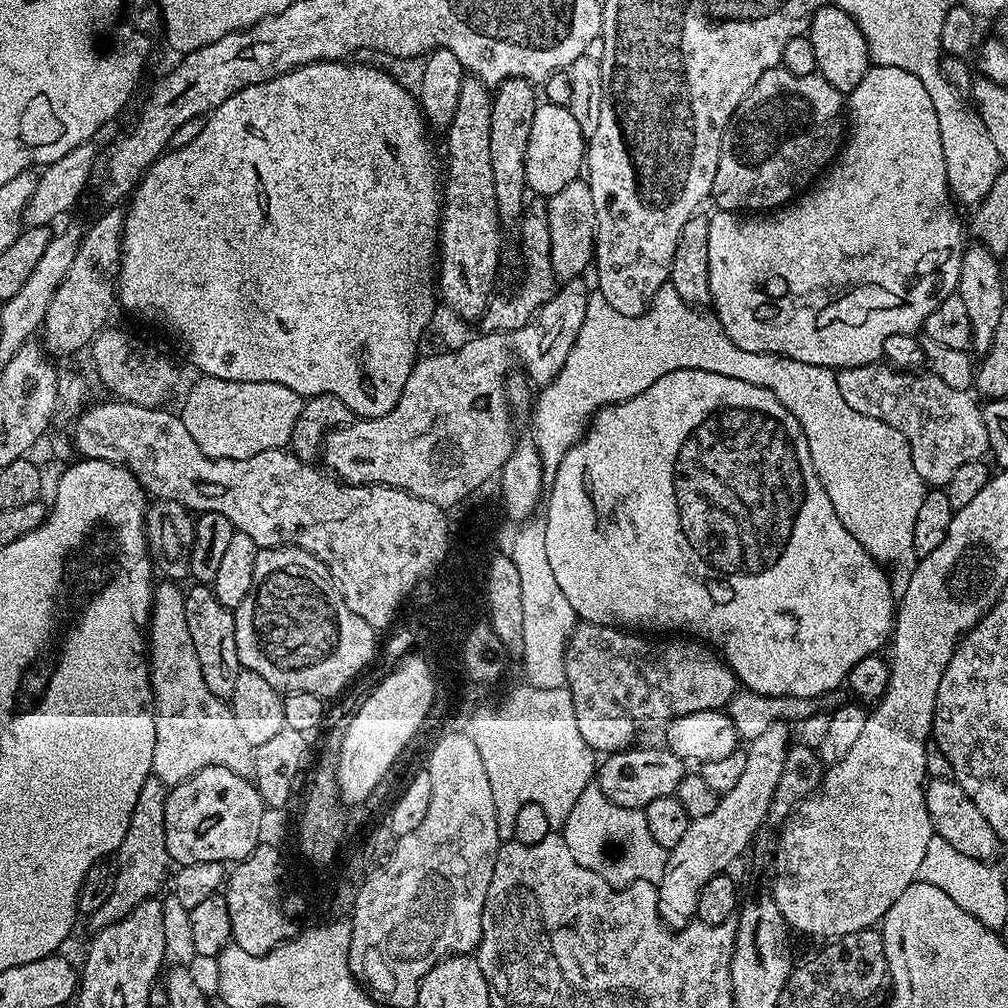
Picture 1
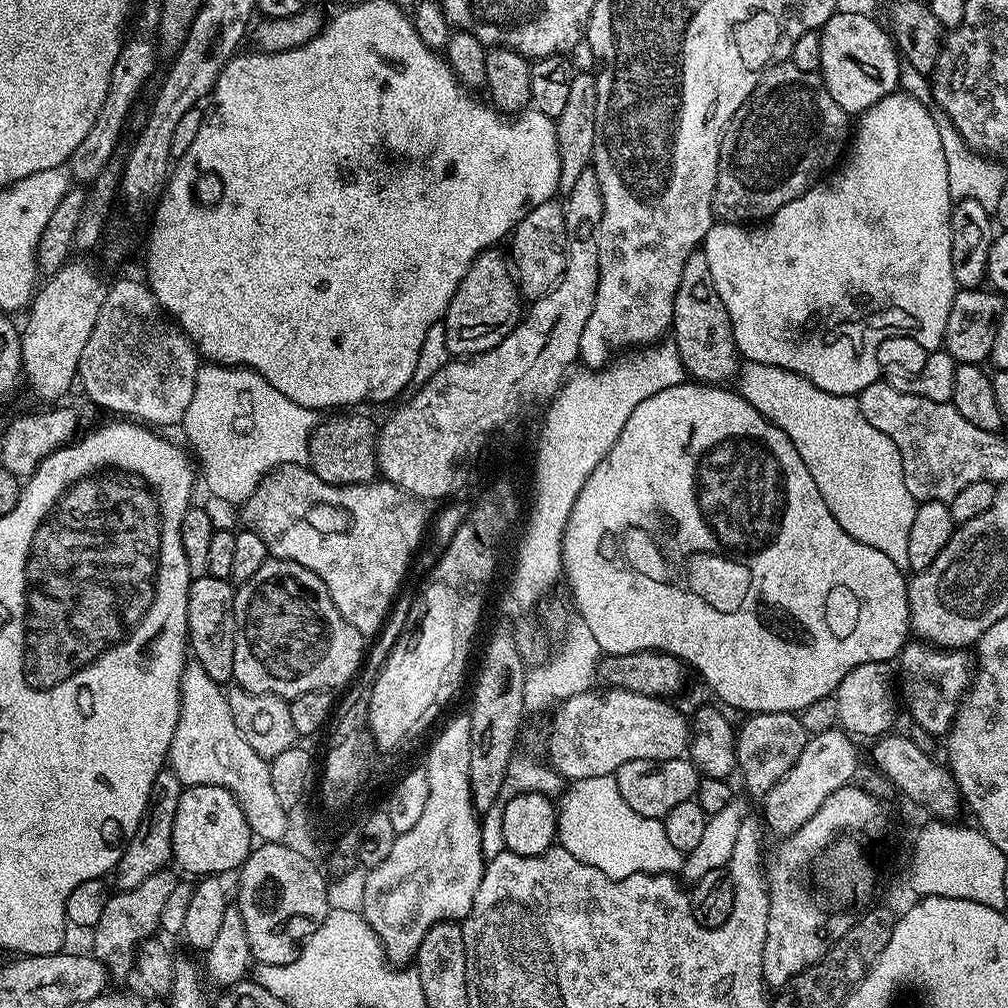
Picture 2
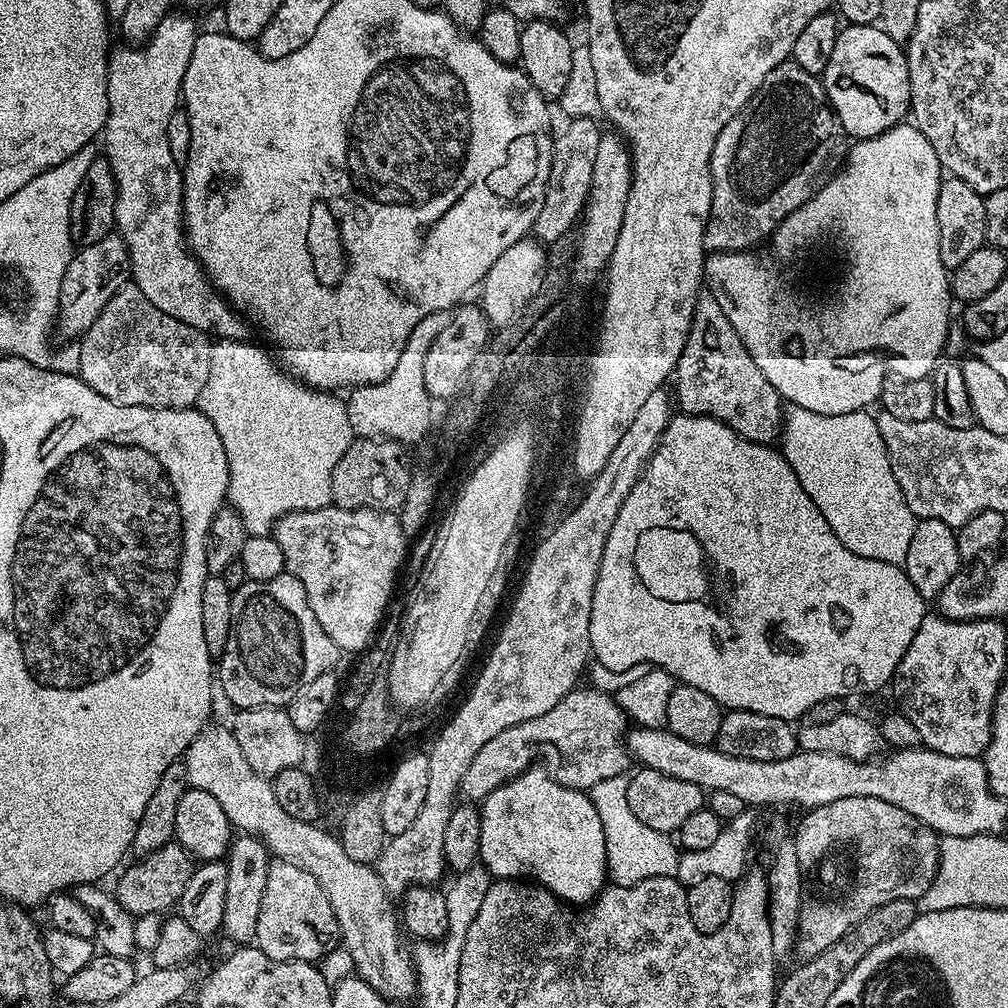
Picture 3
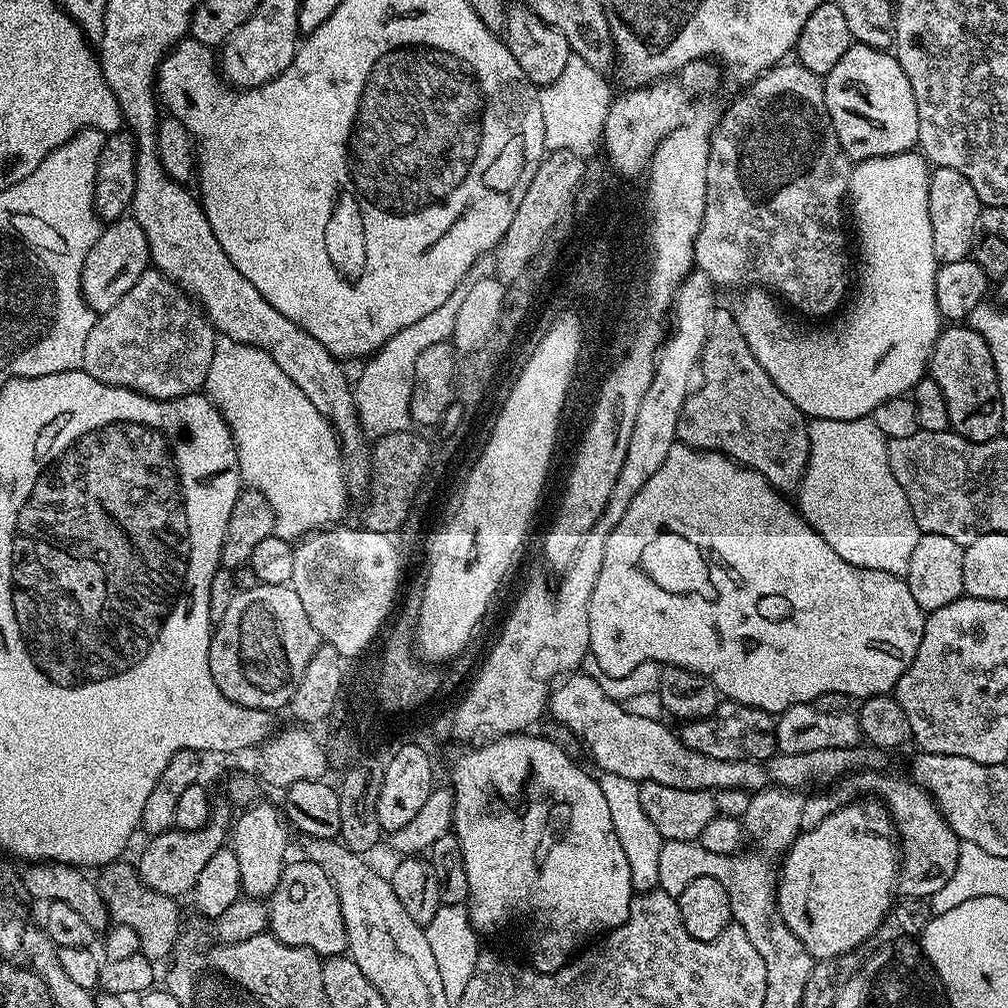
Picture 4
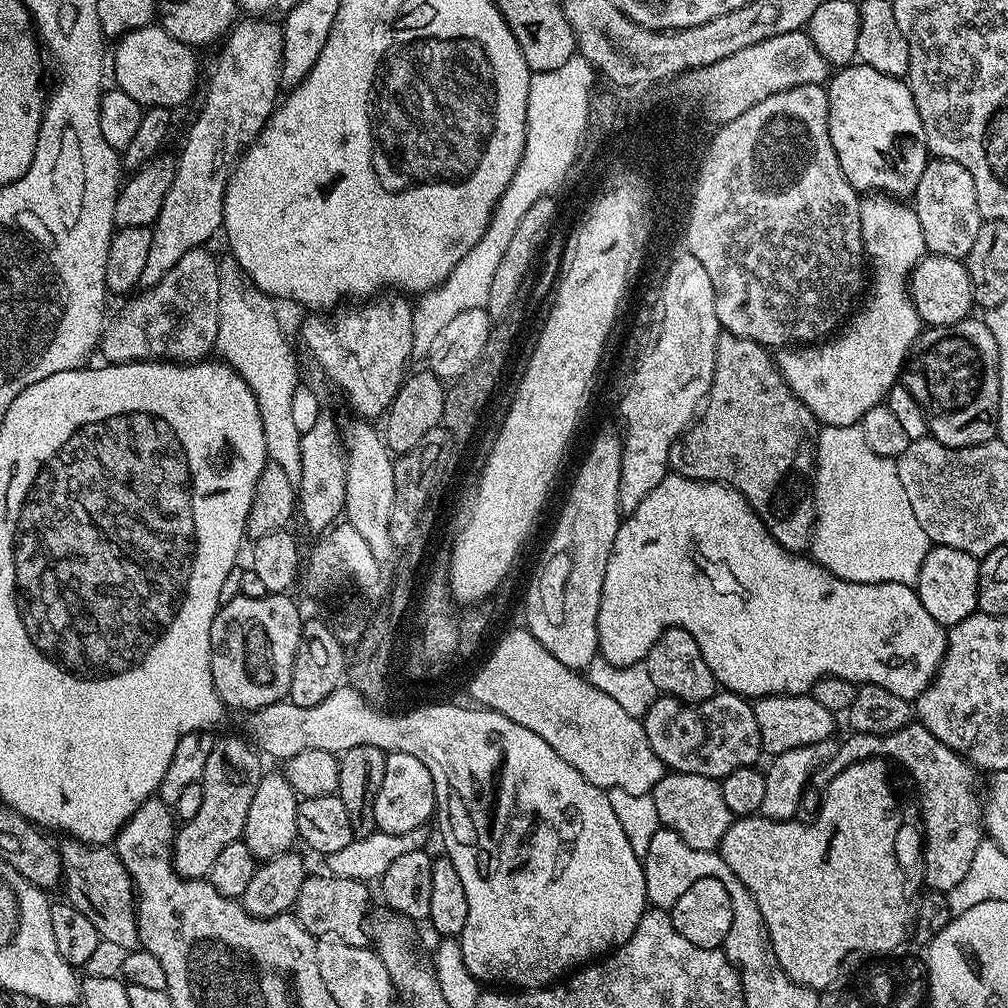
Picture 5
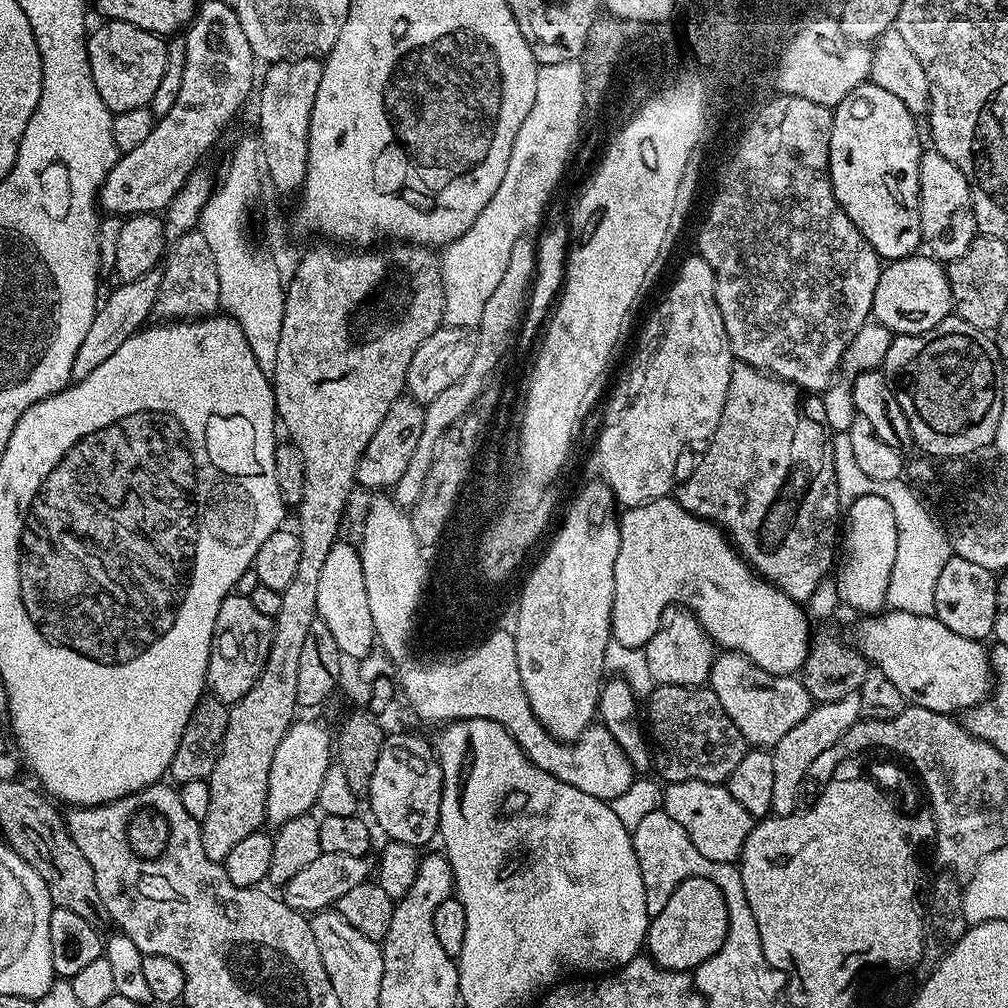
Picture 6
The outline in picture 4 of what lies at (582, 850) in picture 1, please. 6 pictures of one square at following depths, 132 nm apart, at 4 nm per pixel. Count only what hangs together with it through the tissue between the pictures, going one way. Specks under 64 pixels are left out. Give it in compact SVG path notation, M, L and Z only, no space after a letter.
M604 772L599 777L602 795L610 805L610 818L614 821L614 834L618 834L618 842L622 842L622 851L626 853L626 862L630 862L630 878L632 887L637 893L651 892L658 885L658 854L662 850L665 839L658 834L654 822L646 818L646 810L642 810L640 784L630 778L622 778L622 774Z

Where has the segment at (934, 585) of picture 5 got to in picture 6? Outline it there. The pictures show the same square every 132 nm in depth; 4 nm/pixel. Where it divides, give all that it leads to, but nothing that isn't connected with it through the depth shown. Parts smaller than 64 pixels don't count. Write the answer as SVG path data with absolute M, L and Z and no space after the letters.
M954 554L948 559L946 566L942 566L938 587L934 589L936 619L942 622L942 626L954 630L954 634L962 634L962 638L987 641L994 630L996 581L997 577L990 570L986 570L986 566L966 562L966 558Z

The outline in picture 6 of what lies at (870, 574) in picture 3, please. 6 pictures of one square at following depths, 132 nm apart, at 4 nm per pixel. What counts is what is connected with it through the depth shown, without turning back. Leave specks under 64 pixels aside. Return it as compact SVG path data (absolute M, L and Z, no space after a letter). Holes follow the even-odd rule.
M671 495L664 496L661 500L650 502L646 506L629 508L619 517L620 525L620 549L618 550L618 562L614 562L614 606L612 607L612 638L615 643L631 648L643 649L645 644L654 638L654 634L660 629L660 619L665 608L679 606L690 609L698 618L698 622L706 630L713 645L729 652L741 652L750 662L754 662L762 670L766 670L771 676L790 676L799 673L804 665L804 659L808 653L810 635L808 636L808 616L803 612L801 605L791 600L784 592L768 583L767 580L756 575L752 571L752 565L736 551L731 540L728 539L725 529L721 525L713 524L711 520L703 520L701 516L695 516L686 511ZM884 610L879 614L865 615L856 628L854 643L865 656L871 667L882 670L904 695L909 705L934 710L960 714L988 699L993 687L992 662L989 649L979 640L962 638L962 634L954 634L935 615L906 614L897 610Z

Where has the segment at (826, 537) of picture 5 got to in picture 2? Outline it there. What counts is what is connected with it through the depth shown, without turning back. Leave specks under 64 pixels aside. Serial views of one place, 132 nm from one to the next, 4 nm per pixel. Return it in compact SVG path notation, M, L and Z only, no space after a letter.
M744 360L735 377L735 385L741 396L746 398L778 430L782 430L794 442L794 450L798 450L798 458L806 462L806 470L810 470L810 478L814 478L814 486L818 486L818 494L822 494L822 502L830 506L830 514L858 542L866 546L874 546L894 566L902 570L908 568L910 562L909 539L910 526L914 523L914 514L918 501L906 490L906 478L902 470L902 458L898 454L898 446L882 434L882 430L870 426L866 418L862 418L860 402L856 396L839 396L826 394L826 390L818 390L814 382L797 372L782 370L778 366L770 366L762 362Z

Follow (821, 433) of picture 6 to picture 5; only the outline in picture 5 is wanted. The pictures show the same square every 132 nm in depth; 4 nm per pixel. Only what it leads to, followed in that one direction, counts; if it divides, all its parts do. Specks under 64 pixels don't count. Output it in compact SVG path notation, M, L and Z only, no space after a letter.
M721 331L716 346L714 378L702 411L682 437L684 453L674 468L681 476L695 480L718 480L737 488L760 516L768 533L789 552L803 553L812 538L816 507L812 486L816 474L816 415L795 396L776 366L773 353L763 344Z

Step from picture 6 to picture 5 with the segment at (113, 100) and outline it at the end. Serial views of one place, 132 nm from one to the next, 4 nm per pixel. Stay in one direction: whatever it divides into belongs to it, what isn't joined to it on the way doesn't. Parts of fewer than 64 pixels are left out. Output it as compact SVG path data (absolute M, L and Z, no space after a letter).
M159 26L134 28L115 41L116 53L110 56L110 72L116 75L115 87L121 88L134 102L145 109L167 108L176 110L192 96L196 88L197 53L187 44L170 38Z

